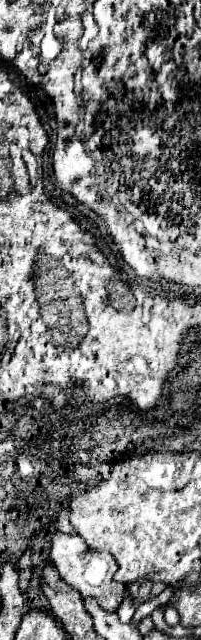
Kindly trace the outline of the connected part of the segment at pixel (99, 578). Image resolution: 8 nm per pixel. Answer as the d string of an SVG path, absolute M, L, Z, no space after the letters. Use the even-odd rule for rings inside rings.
M56 532L52 536L52 552L50 552L50 560L52 564L58 568L60 578L64 578L64 582L68 582L68 586L72 586L76 592L80 592L82 600L84 598L96 598L100 602L100 606L104 606L104 610L112 610L118 612L124 594L126 594L126 586L122 582L114 580L116 574L116 560L110 554L104 552L90 552L88 546L84 546L80 536L68 536L62 532Z

